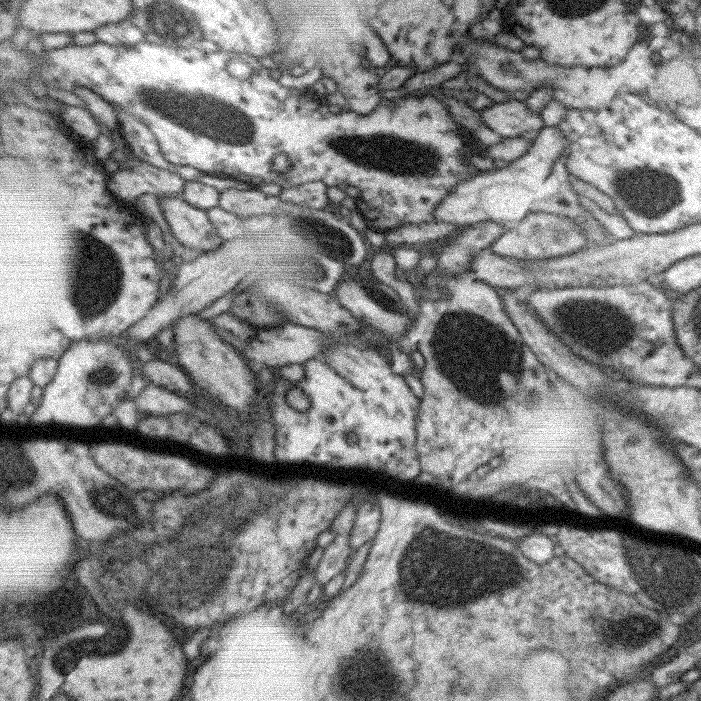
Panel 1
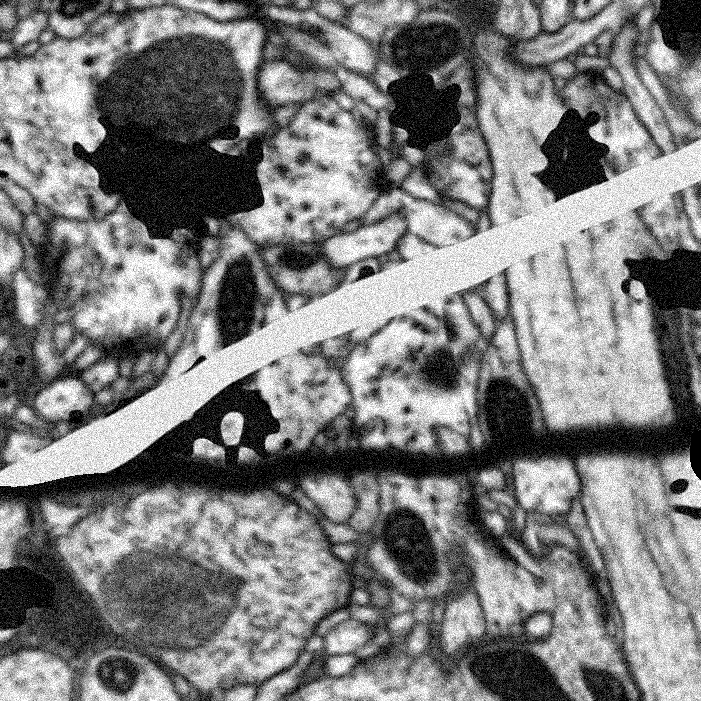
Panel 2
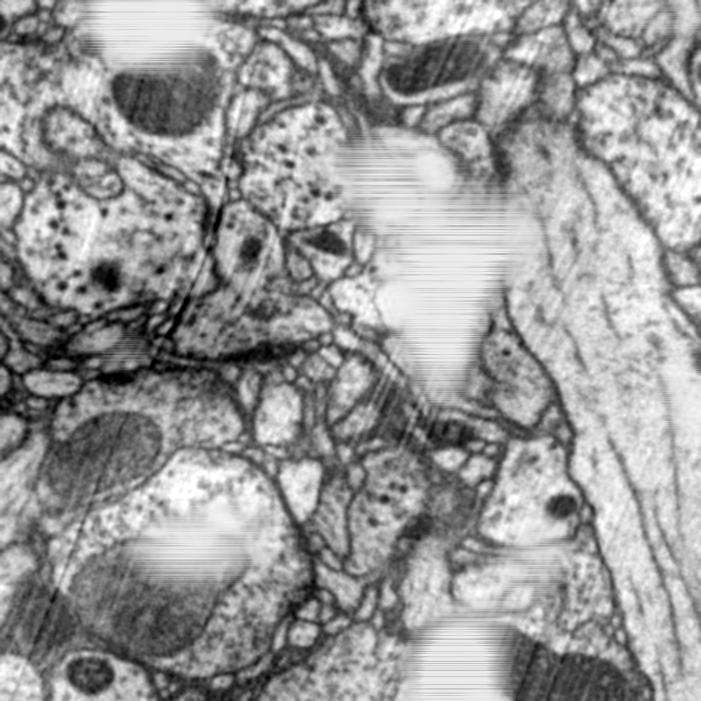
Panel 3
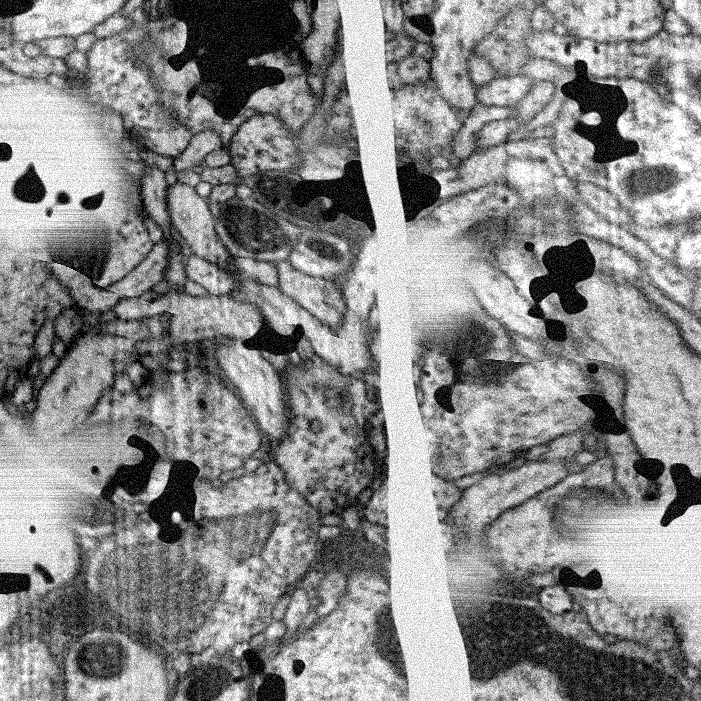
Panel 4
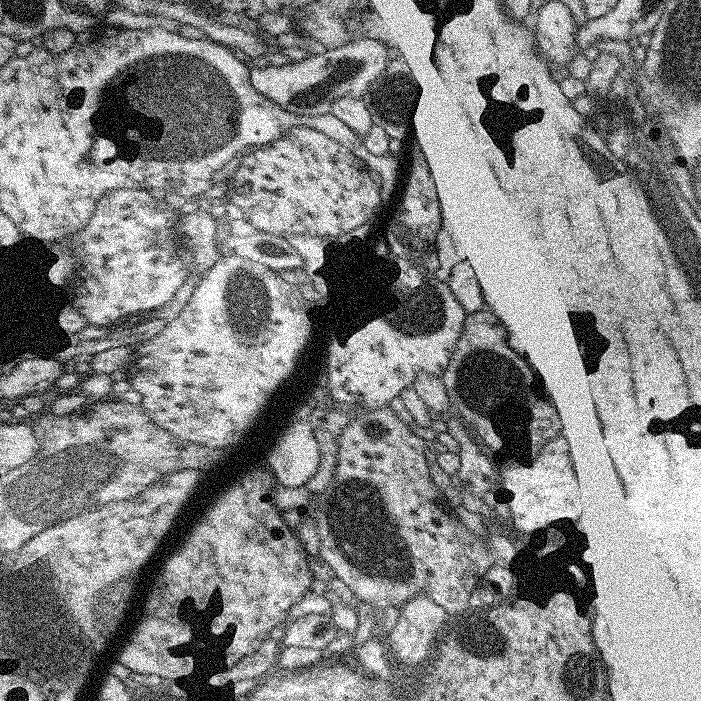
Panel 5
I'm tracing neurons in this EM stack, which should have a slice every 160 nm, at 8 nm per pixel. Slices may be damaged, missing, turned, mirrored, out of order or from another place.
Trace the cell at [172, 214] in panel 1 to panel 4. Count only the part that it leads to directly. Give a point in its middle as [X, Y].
[190, 214]

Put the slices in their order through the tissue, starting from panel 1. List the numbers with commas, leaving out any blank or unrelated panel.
1, 4, 3, 2, 5

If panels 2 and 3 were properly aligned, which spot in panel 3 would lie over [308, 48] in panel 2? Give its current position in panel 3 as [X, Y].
[289, 52]

